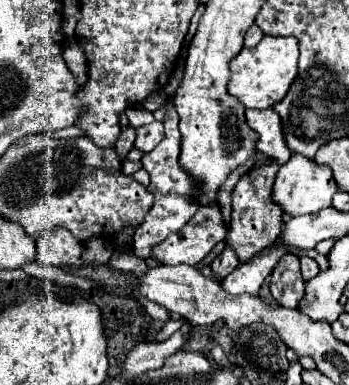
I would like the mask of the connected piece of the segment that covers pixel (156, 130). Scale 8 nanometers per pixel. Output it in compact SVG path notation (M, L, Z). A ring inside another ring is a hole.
M153 121L149 125L143 125L137 129L137 139L135 139L135 149L147 153L157 147L157 143L163 139L163 123Z

